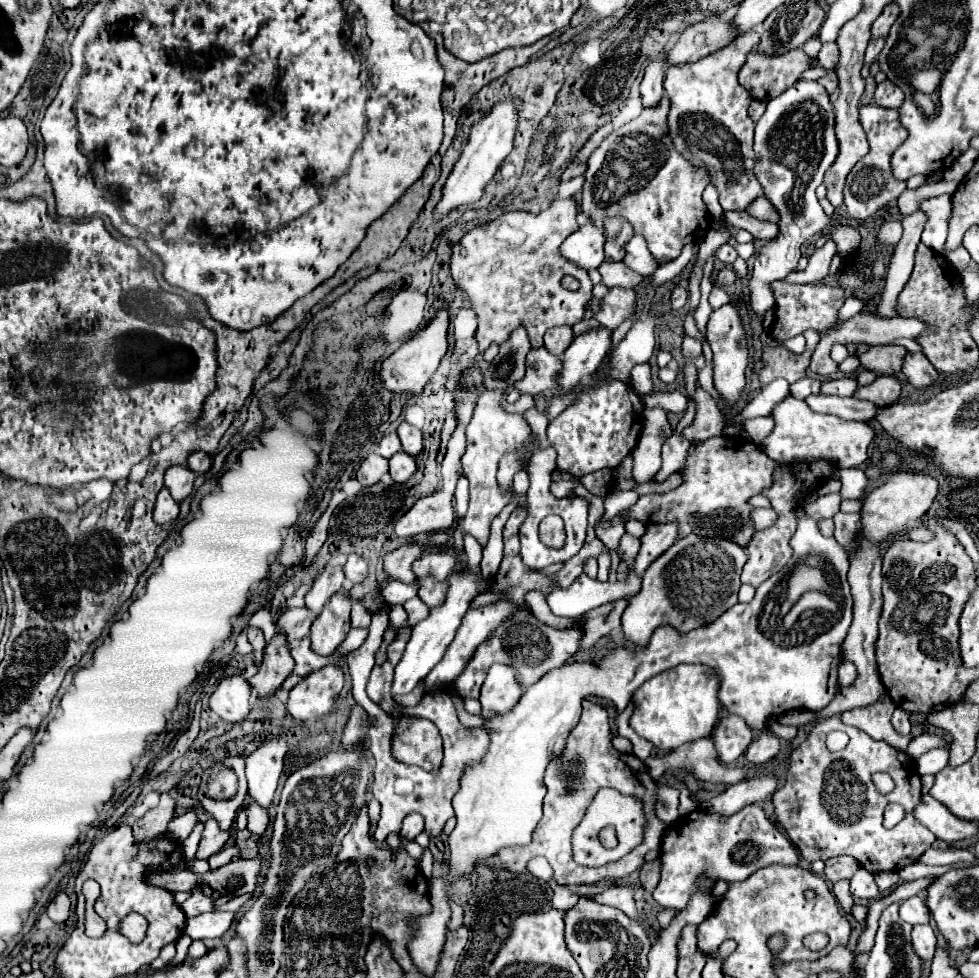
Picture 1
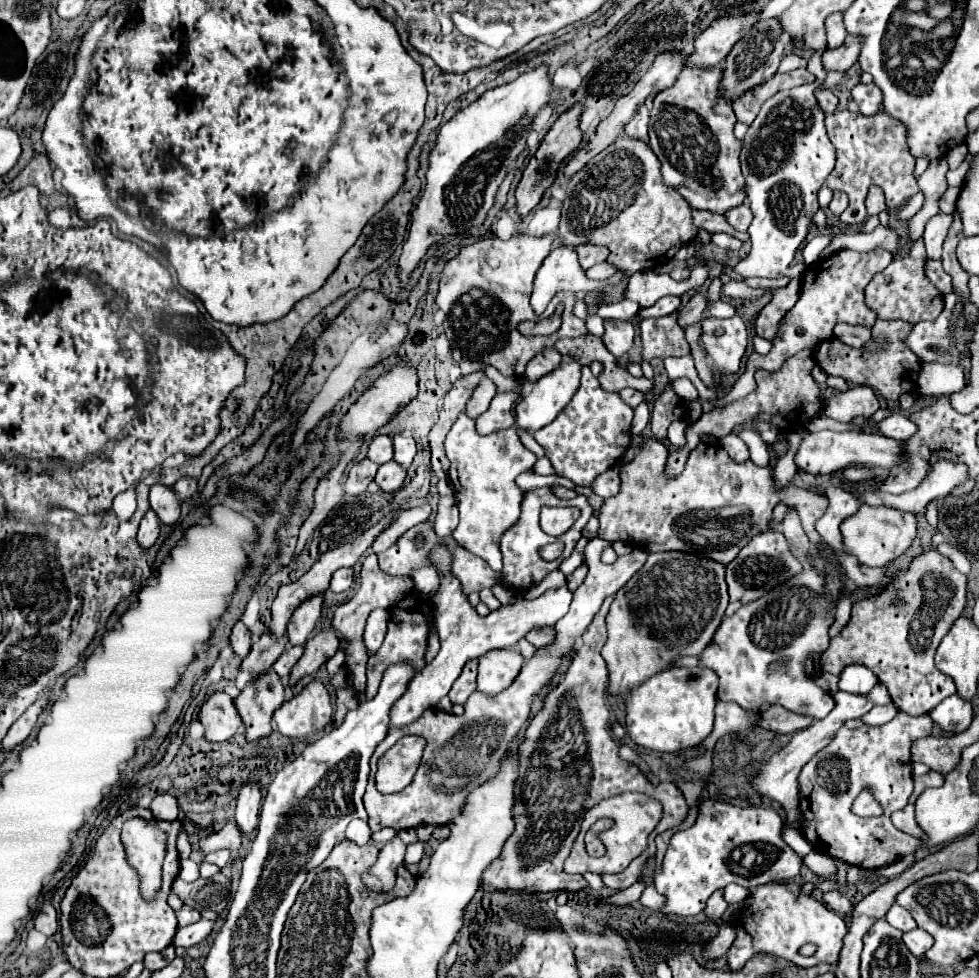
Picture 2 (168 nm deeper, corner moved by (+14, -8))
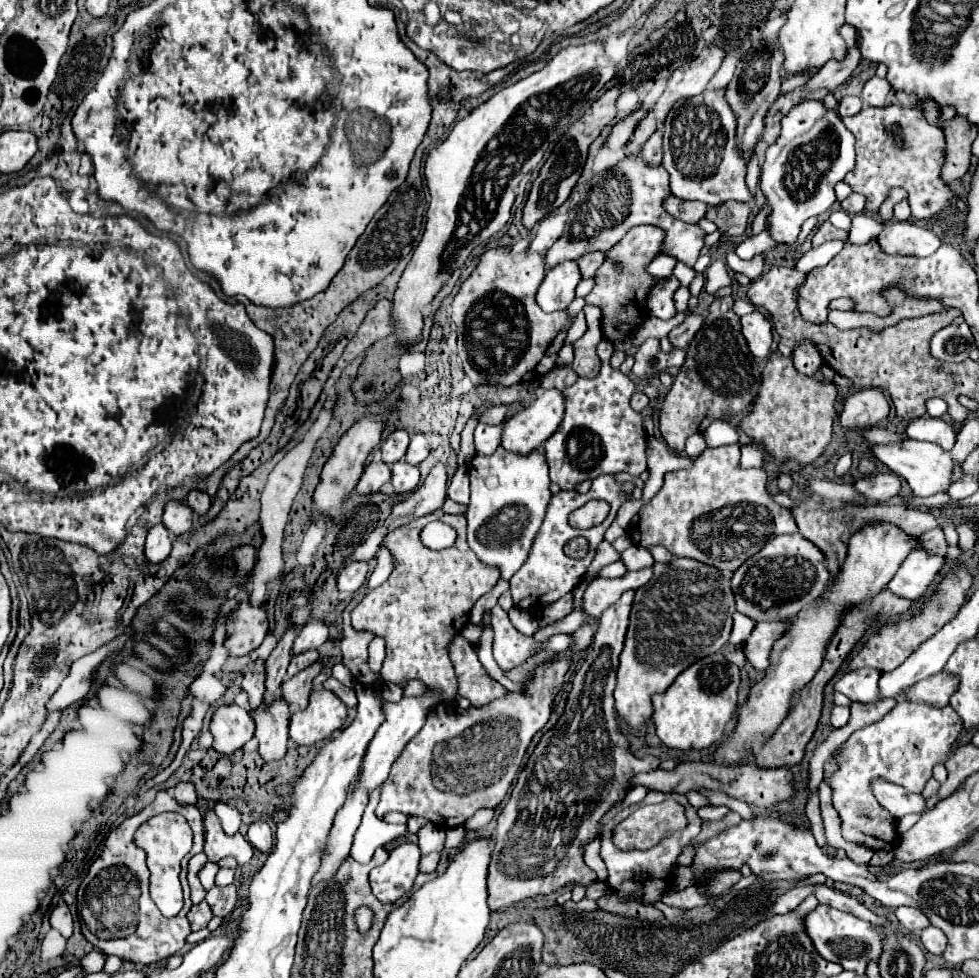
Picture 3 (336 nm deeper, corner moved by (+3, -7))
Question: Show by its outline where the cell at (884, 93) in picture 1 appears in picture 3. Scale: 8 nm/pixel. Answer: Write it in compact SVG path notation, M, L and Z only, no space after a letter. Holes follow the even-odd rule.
M871 77L863 87L861 99L871 107L885 107L891 99L891 85L887 83L887 79Z

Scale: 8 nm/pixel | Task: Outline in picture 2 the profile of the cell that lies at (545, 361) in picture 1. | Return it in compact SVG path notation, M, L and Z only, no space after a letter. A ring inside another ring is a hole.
M504 392L504 394L496 394L490 408L486 412L482 412L476 418L476 432L478 434L492 434L504 428L514 426L514 414L512 414L512 406L518 400L520 394L516 392Z

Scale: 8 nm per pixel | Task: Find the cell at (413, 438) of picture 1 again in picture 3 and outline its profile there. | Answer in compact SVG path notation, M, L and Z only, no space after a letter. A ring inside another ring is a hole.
M413 435L413 437L411 437L411 443L409 443L409 449L407 449L405 459L407 459L411 465L419 465L427 455L429 455L427 439L425 439L423 435Z

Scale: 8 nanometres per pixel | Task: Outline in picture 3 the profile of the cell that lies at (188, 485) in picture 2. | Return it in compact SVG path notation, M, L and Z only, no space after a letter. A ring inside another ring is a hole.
M193 489L193 491L189 493L189 497L187 497L187 505L189 505L193 511L197 511L199 515L205 515L205 513L209 511L209 507L211 507L211 497L209 497L205 491Z

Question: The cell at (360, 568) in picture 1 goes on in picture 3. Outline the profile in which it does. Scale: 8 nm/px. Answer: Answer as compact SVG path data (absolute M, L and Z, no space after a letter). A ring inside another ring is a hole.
M359 561L349 563L337 575L337 587L345 595L351 595L351 593L359 591L365 581L367 581L367 563L359 563Z

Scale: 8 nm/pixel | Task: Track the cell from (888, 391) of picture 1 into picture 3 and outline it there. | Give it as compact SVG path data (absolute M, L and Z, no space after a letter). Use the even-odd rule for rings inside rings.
M863 389L853 393L841 413L841 425L847 429L865 429L877 425L889 415L889 403L879 389Z

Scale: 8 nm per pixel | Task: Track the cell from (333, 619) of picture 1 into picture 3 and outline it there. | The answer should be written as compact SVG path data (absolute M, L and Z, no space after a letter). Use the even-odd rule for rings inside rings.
M321 661L313 663L313 667L307 667L305 671L299 671L295 677L291 677L289 681L283 683L281 687L281 695L289 705L297 705L299 709L307 707L307 699L311 695L311 681L313 677L317 677L321 673L323 665Z

